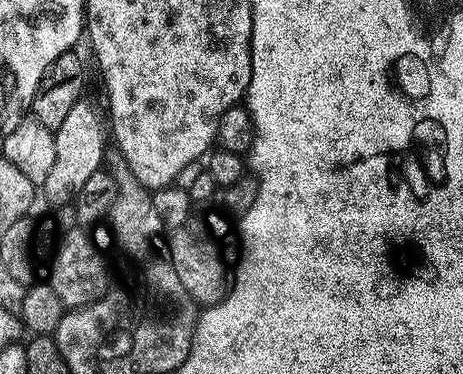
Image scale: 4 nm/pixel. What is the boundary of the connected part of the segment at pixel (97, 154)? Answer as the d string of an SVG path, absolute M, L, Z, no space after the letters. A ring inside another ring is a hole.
M87 101L76 103L74 109L70 109L66 121L62 121L62 125L54 133L54 165L42 185L42 191L52 202L53 208L69 206L82 189L83 183L93 173L101 170L103 163L100 162L104 159L104 133L106 137L105 126L103 129L95 109Z

